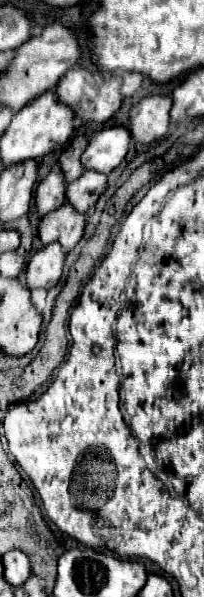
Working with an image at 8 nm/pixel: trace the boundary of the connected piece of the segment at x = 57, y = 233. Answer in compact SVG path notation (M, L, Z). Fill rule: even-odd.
M64 204L42 218L40 240L42 244L60 242L66 250L72 250L84 236L84 226L86 214L78 212L72 204Z

